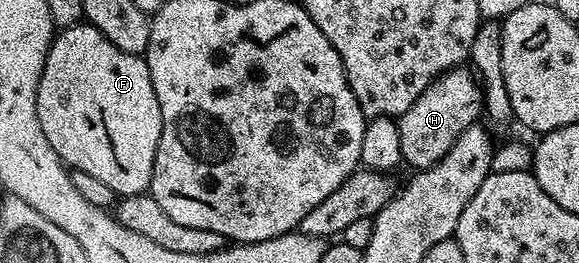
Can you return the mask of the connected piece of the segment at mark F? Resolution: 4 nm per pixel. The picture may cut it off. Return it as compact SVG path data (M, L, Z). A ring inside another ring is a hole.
M90 24L59 30L51 40L45 68L37 84L35 103L41 132L45 132L45 140L49 140L53 152L57 152L64 166L89 172L89 176L113 188L117 196L141 194L150 187L163 121L146 57L121 52L117 44L109 44L109 40L105 40L105 36Z

